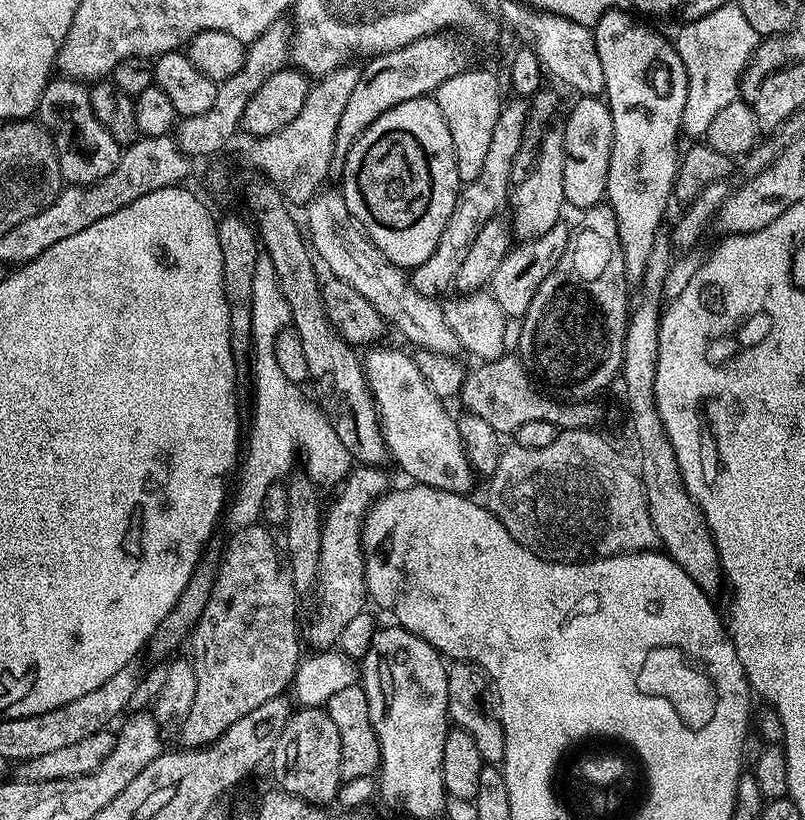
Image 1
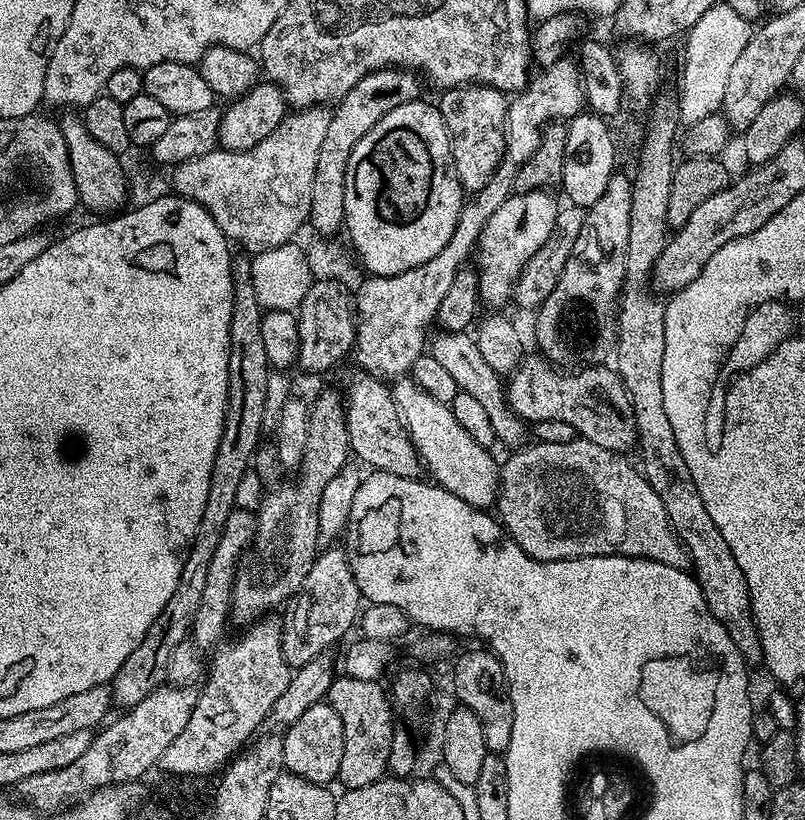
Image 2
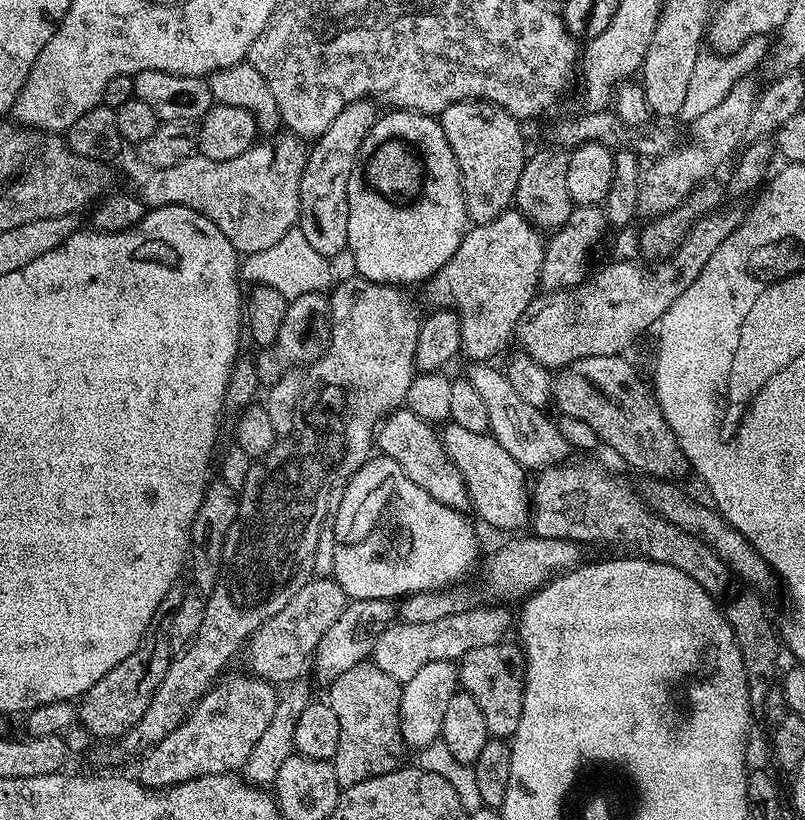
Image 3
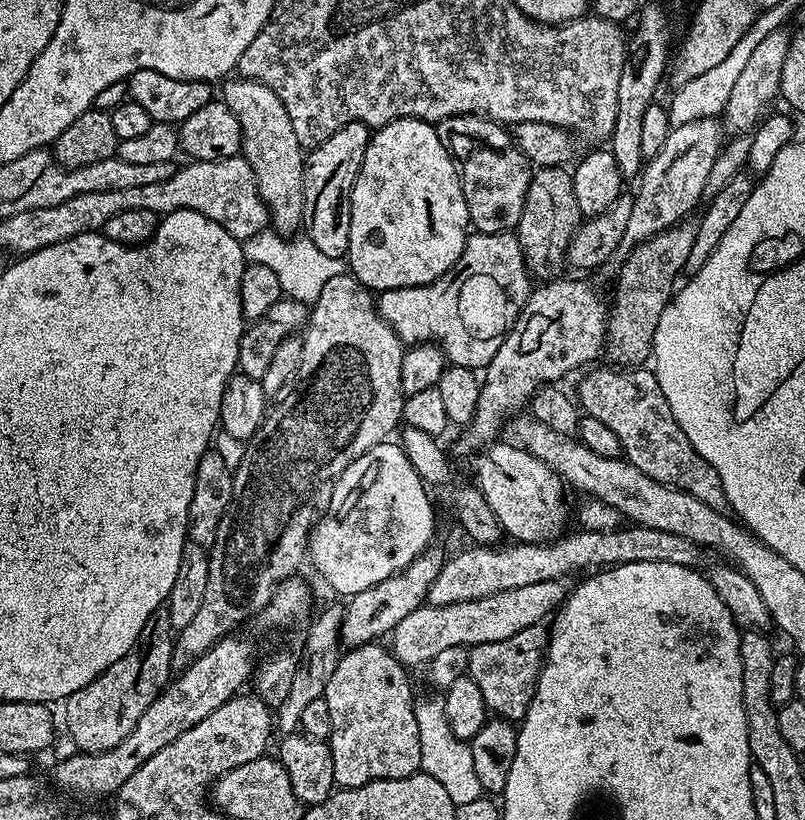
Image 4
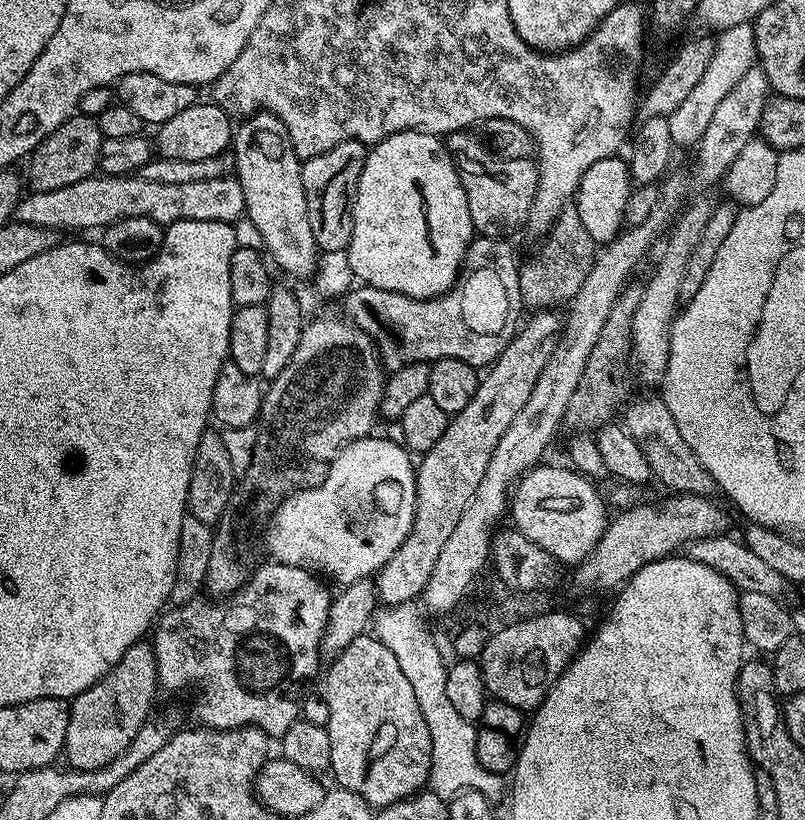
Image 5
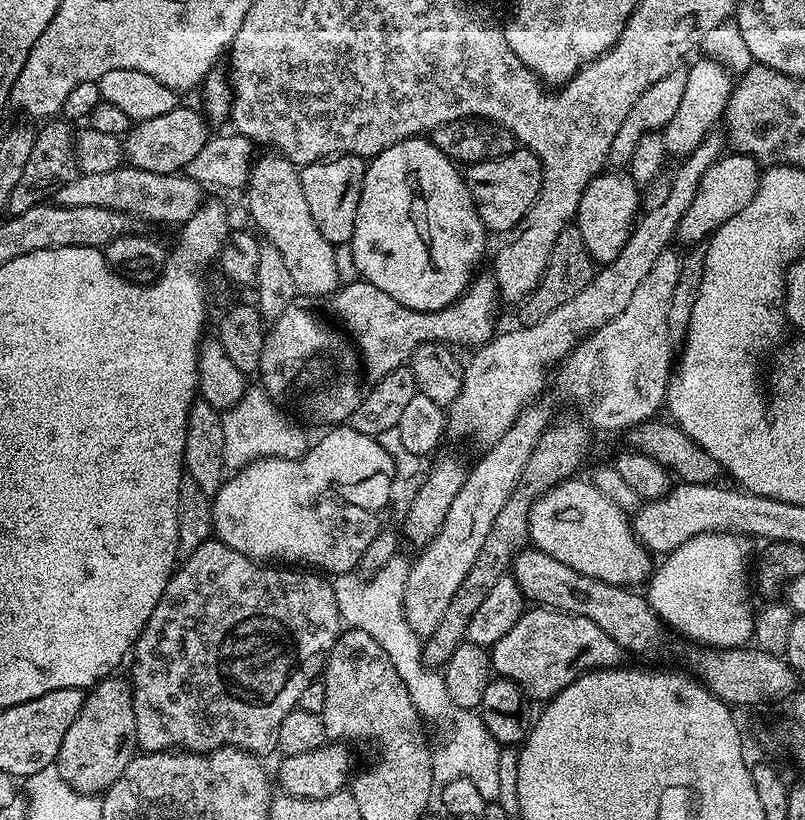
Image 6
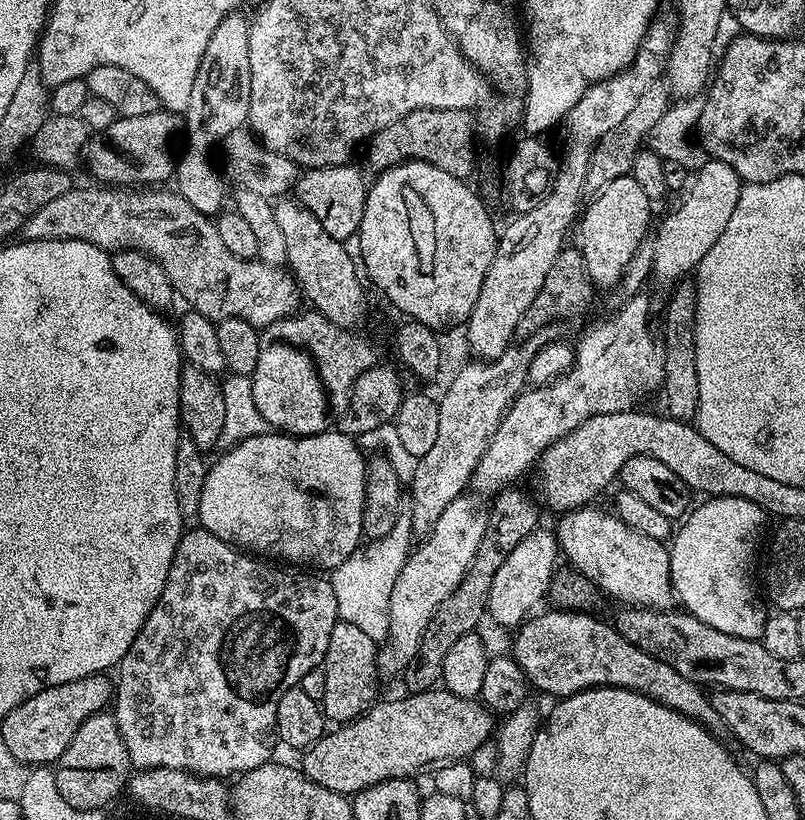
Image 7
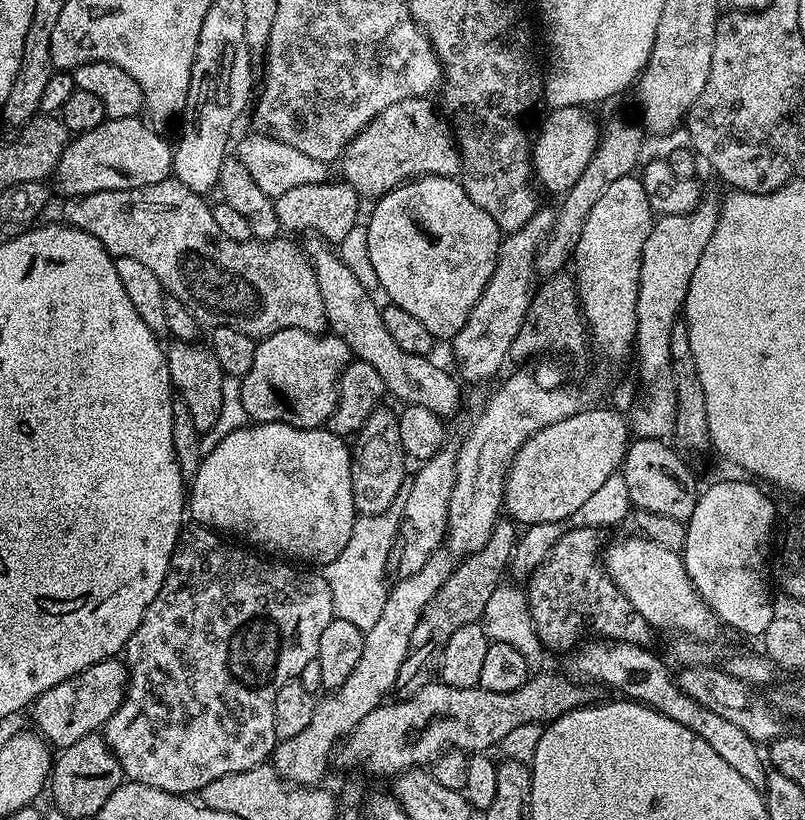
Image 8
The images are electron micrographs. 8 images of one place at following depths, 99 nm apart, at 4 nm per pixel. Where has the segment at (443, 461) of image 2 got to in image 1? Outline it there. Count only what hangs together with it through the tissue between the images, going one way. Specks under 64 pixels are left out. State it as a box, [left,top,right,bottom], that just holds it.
[362,346,478,494]

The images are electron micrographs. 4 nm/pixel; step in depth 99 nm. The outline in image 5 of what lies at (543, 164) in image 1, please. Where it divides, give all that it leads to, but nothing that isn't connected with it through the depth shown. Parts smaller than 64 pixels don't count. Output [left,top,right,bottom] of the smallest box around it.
[342,235,522,373]

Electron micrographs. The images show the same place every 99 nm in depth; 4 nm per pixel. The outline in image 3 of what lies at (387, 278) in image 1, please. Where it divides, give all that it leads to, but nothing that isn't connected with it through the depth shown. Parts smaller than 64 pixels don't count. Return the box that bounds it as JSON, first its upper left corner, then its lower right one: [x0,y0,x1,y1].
[466,362,570,470]

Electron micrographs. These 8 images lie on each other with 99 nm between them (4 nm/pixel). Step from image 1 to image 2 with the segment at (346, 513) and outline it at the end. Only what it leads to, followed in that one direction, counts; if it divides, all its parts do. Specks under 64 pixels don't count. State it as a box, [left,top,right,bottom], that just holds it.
[282,547,362,670]

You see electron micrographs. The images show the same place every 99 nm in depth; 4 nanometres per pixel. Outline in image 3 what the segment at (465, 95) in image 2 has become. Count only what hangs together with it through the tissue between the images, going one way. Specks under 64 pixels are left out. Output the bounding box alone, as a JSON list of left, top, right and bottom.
[438,100,526,225]

